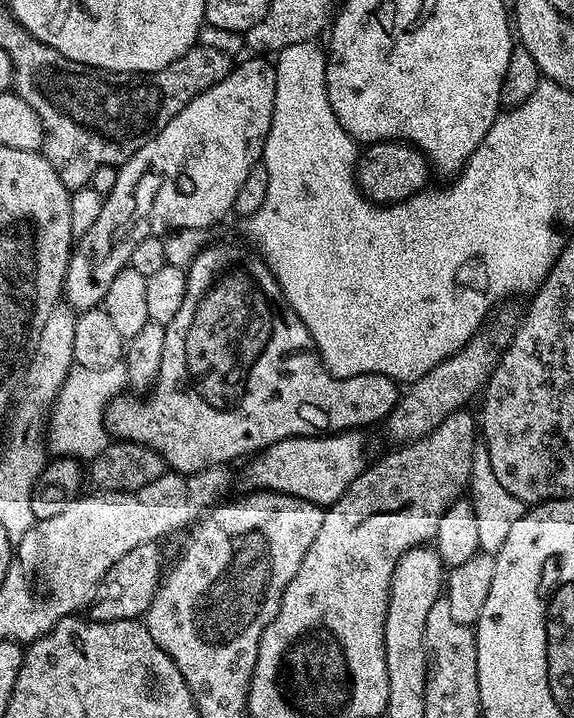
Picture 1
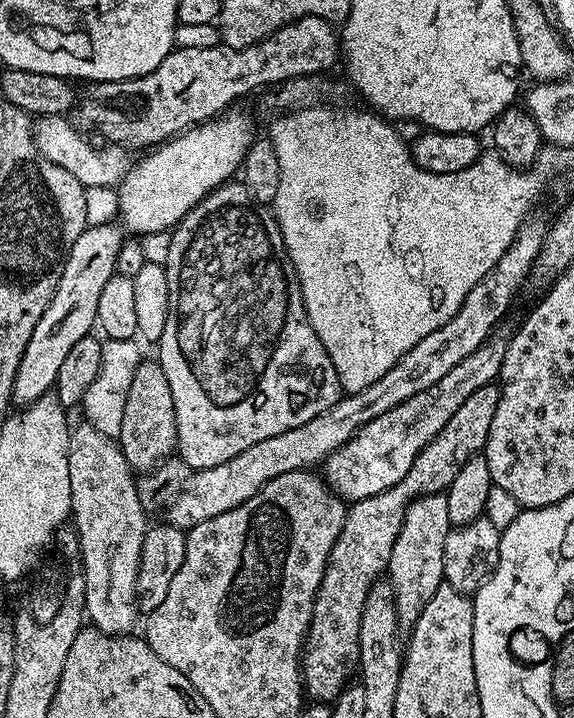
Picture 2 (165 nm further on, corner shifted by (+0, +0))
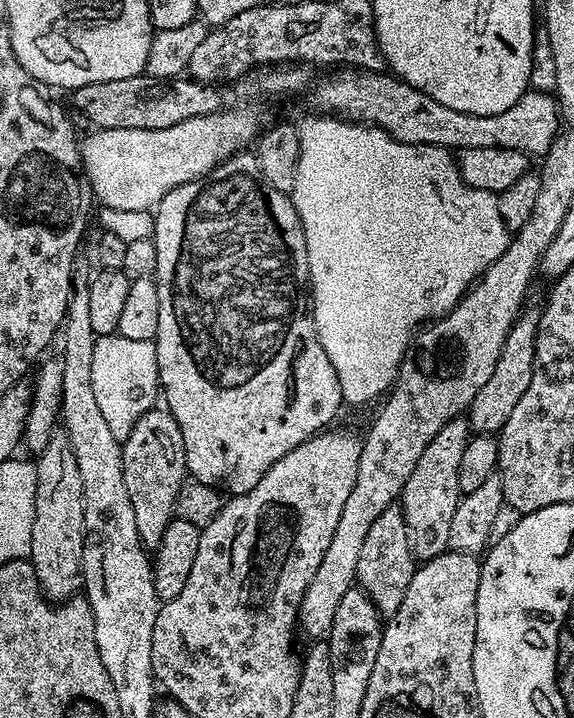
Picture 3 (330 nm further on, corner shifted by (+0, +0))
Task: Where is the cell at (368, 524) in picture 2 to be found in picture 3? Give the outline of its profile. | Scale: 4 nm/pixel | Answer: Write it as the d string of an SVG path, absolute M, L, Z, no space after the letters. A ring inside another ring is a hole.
M525 307L512 323L510 334L506 334L506 342L502 346L502 354L498 358L498 366L494 366L494 374L490 374L486 386L482 386L478 394L474 394L474 402L468 407L466 419L473 433L498 434L502 426L506 426L506 418L510 418L514 406L518 406L522 394L526 394L526 389L530 386L530 378L534 374L534 350L540 313L539 307Z

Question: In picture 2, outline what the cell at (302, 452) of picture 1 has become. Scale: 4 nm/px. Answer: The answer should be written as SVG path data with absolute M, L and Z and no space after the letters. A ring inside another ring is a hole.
M493 334L470 358L462 358L454 370L449 370L444 377L430 390L422 390L422 394L414 394L414 398L406 398L406 402L398 402L394 410L386 410L368 422L356 435L351 436L338 450L331 452L322 463L322 479L341 500L355 502L362 498L374 498L374 494L382 494L382 490L390 490L414 466L414 458L431 442L454 418L458 406L474 394L482 386L493 383L500 375L500 367L506 358L509 337Z

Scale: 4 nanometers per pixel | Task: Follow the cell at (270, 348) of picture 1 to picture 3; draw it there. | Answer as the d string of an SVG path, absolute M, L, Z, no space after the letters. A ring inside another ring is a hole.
M248 150L228 157L223 164L217 164L206 175L170 190L170 194L166 194L166 198L162 198L156 205L154 215L156 218L154 279L158 286L158 334L154 343L158 354L162 400L178 422L178 430L182 430L188 476L206 482L221 493L240 496L244 492L254 490L254 486L262 482L266 470L270 470L270 466L274 466L278 458L290 454L294 446L306 442L316 433L325 431L331 425L328 423L335 418L336 411L342 408L338 374L334 366L330 366L330 358L326 358L326 350L322 350L322 342L318 338L316 324L312 320L306 234L302 230L298 210L292 205L291 199L285 193L274 190L270 182L266 182L255 155Z

